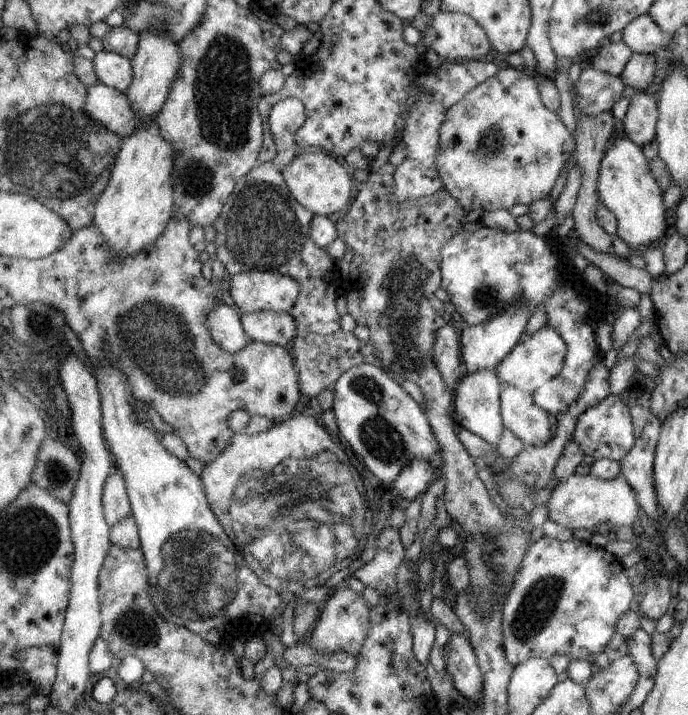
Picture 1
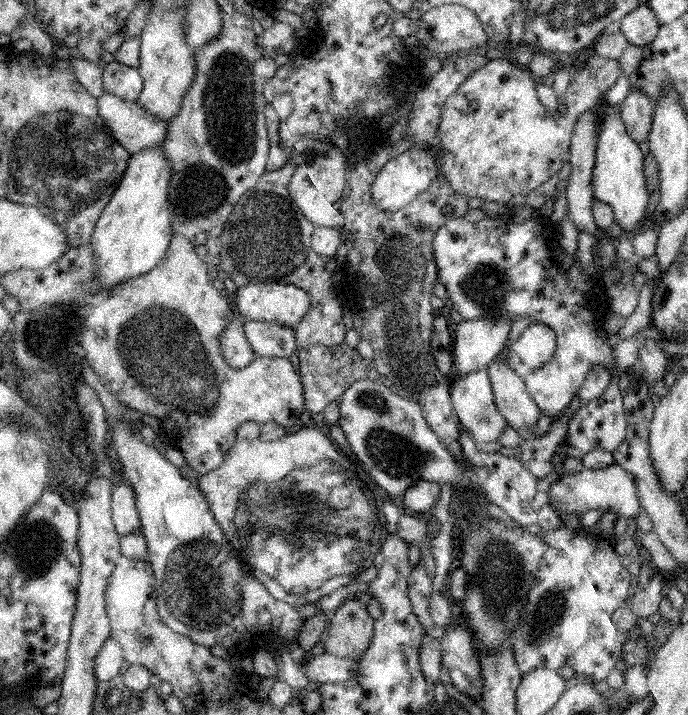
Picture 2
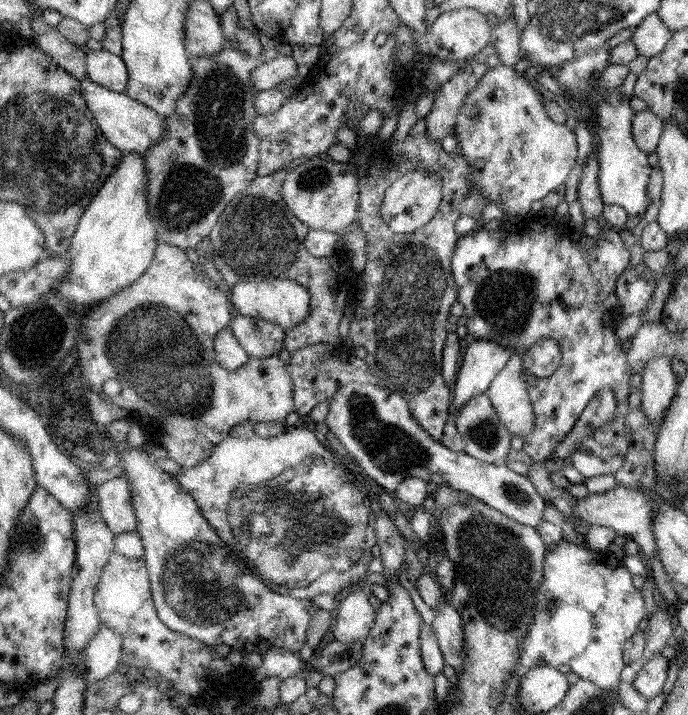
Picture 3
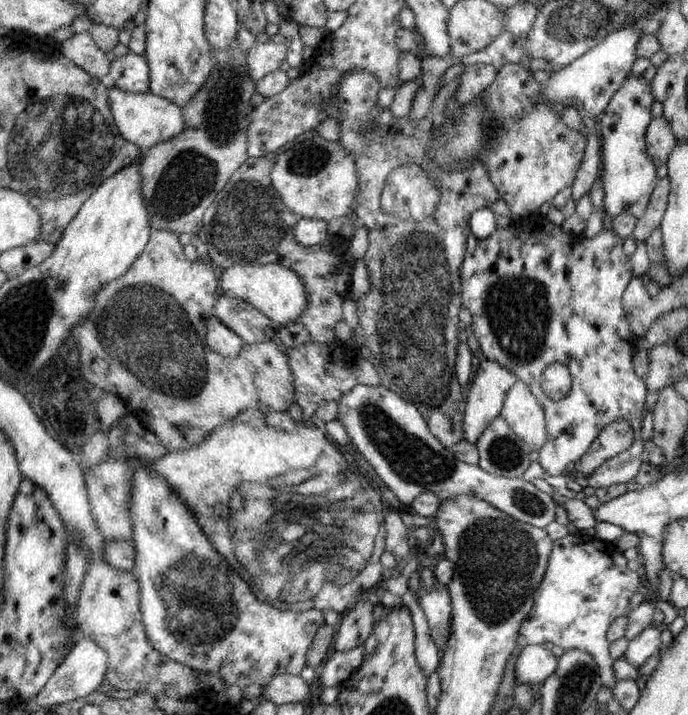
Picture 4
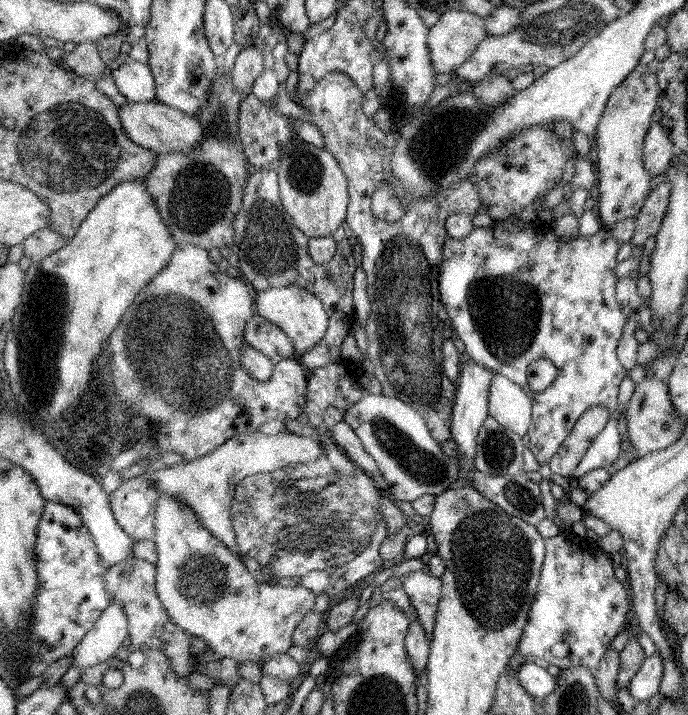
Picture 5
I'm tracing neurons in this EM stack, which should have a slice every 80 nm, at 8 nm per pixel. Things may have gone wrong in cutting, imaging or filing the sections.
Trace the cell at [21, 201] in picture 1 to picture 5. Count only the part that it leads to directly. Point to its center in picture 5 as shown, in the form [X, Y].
[2, 212]

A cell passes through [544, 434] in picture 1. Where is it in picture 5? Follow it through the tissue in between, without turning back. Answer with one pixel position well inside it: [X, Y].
[512, 409]

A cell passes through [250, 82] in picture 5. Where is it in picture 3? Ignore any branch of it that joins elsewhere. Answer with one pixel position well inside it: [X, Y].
[268, 76]

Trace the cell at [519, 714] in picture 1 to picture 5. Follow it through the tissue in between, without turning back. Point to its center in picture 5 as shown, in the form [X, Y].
[535, 681]

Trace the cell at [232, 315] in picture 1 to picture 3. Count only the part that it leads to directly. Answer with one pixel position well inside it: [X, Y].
[230, 352]

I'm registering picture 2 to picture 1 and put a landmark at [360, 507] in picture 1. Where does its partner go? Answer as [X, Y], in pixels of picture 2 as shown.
[366, 517]

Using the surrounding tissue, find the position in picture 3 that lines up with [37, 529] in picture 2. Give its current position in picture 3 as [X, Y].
[28, 522]

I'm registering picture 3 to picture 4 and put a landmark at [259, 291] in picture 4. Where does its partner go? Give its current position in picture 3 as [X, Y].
[272, 307]

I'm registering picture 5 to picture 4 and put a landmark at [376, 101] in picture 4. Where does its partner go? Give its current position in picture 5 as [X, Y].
[356, 115]

